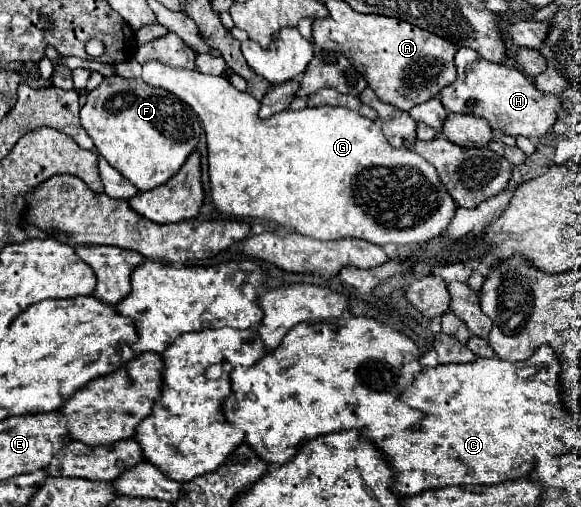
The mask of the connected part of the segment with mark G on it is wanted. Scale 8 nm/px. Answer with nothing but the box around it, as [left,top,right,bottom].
[141,62,455,246]

